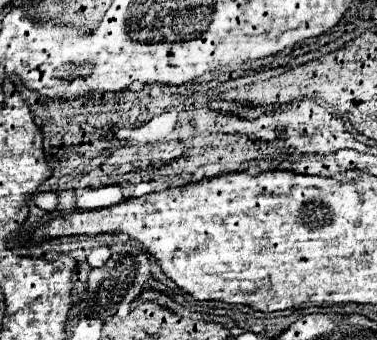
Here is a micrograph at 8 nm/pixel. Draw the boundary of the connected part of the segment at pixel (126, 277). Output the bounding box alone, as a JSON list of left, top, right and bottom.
[81,253,151,321]

